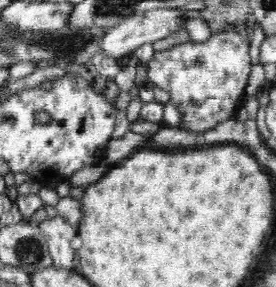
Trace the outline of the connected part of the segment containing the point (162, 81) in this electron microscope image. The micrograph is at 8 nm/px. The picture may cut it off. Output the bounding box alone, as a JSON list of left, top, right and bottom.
[146,28,250,133]

